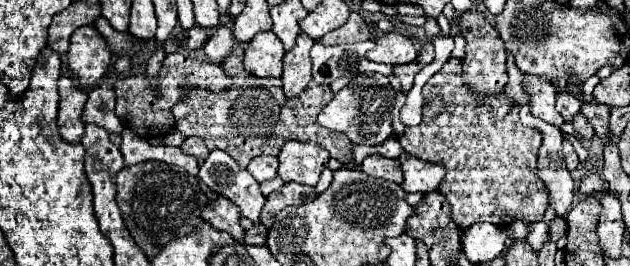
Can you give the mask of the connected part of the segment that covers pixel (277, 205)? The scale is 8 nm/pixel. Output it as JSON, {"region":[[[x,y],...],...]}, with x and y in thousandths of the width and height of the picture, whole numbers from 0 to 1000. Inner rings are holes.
{"region":[[[452,688],[446,711],[433,718],[427,741],[424,741],[424,763],[417,771],[417,793],[414,793],[414,838],[427,861],[433,846],[433,823],[437,808],[459,778],[459,771],[481,771],[481,763],[490,763],[503,741],[500,711],[490,703],[490,695],[475,695],[475,688]]]}

